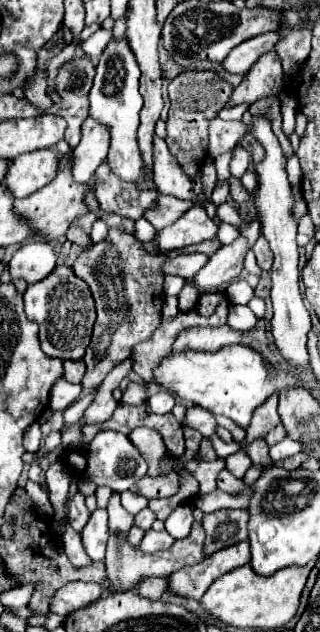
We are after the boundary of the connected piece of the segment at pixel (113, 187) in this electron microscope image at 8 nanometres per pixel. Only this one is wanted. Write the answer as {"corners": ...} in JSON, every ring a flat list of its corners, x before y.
{"corners":[[108,162,96,170,94,180,100,208,106,212,114,212,124,218,142,218,144,212,156,204,158,192,154,190,154,182,128,184,110,172]]}

